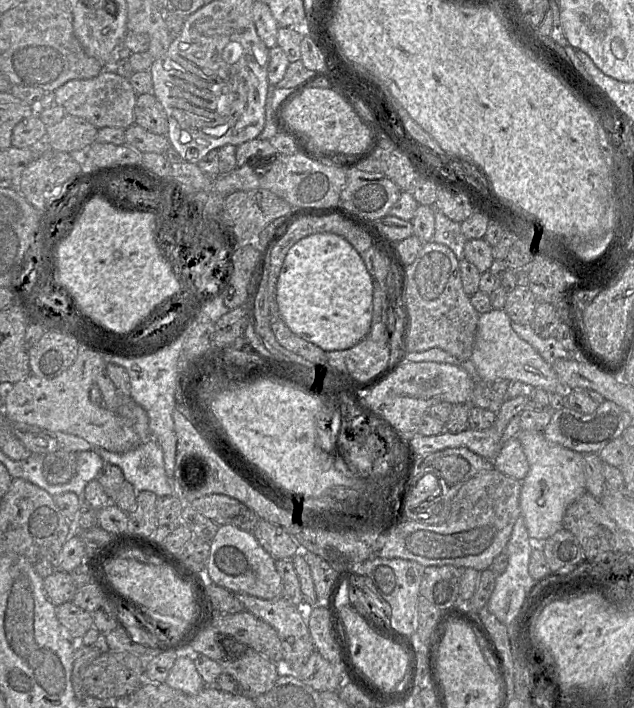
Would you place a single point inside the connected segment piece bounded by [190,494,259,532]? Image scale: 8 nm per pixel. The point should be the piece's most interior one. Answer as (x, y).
(223, 510)

